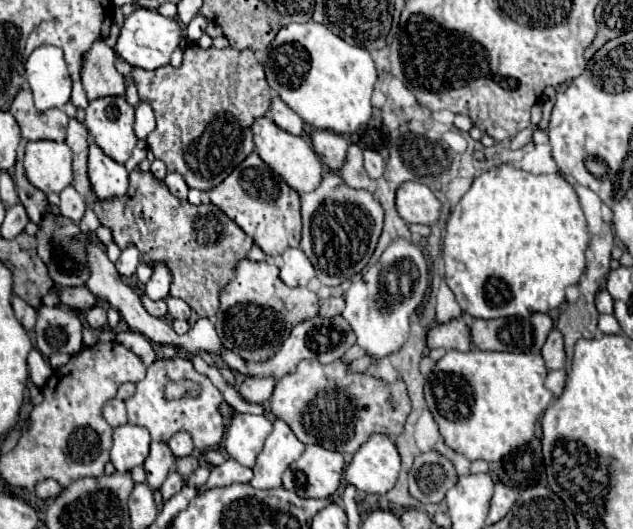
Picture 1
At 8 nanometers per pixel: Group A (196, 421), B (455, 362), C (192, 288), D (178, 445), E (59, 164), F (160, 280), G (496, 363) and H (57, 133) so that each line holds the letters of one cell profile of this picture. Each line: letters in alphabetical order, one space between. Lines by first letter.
A
B G
C
D
E
F
H

